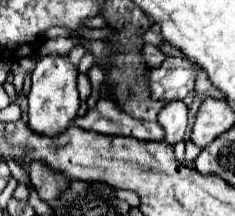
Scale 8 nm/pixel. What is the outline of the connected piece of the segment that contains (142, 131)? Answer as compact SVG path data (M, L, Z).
M99 99L83 117L77 115L73 123L81 129L103 135L129 135L141 141L163 141L161 125L129 117L111 99Z

